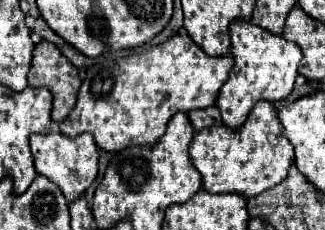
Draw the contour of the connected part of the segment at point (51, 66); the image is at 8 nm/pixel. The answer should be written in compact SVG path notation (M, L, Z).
M40 41L34 47L32 67L28 73L28 85L48 87L54 95L52 119L60 123L74 107L80 89L78 69L48 41Z

